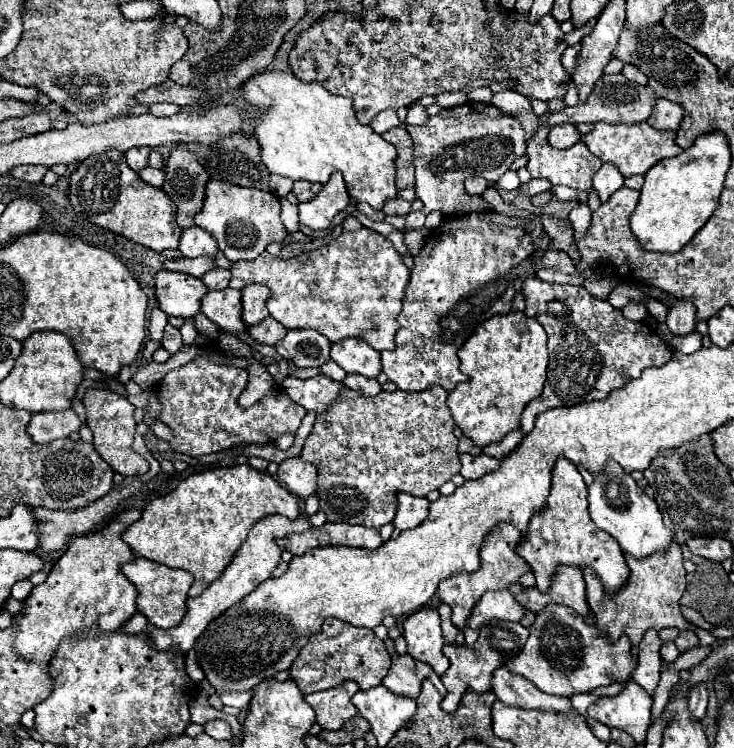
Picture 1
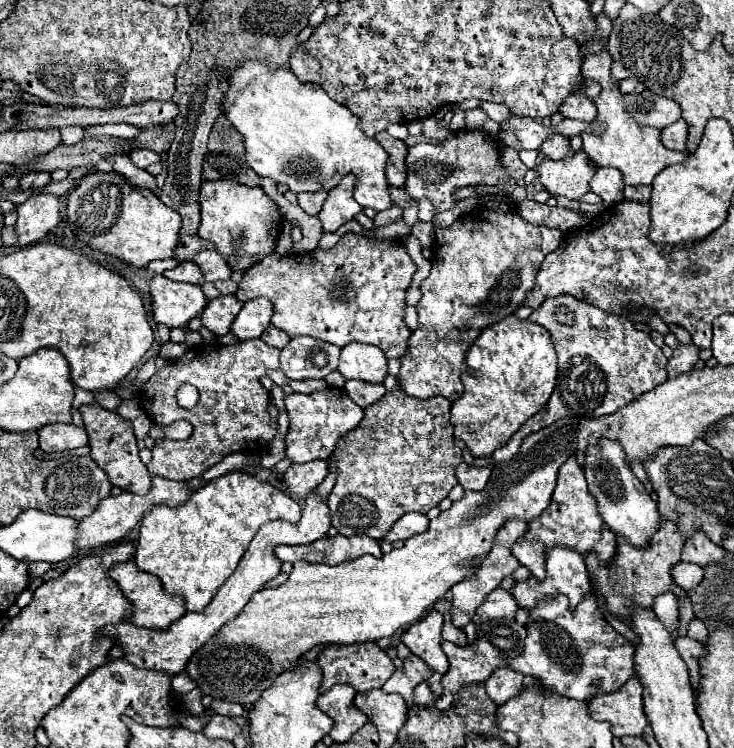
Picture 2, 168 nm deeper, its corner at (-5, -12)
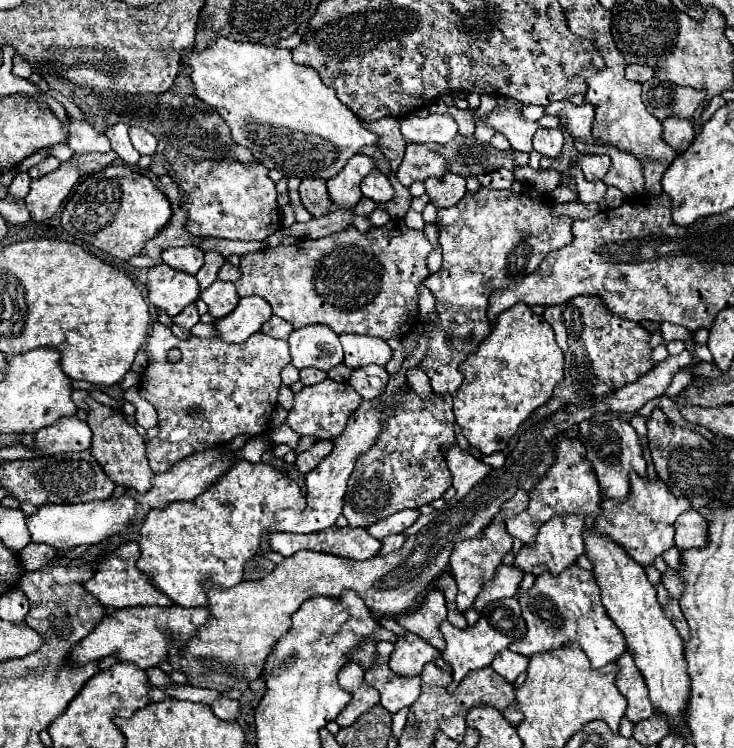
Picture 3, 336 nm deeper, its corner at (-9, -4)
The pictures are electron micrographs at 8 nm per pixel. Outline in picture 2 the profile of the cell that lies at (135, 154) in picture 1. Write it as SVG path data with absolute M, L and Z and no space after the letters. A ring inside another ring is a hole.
M134 148L130 152L130 158L132 158L132 162L138 168L146 168L146 166L150 166L150 164L154 164L154 162L160 160L160 156L154 150L148 150L148 148Z

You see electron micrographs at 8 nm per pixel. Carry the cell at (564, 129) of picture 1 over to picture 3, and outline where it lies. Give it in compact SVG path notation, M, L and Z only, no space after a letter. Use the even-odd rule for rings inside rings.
M540 128L536 134L534 134L534 150L540 152L542 156L548 156L548 158L556 158L560 154L564 146L564 136L562 136L562 130L560 128Z

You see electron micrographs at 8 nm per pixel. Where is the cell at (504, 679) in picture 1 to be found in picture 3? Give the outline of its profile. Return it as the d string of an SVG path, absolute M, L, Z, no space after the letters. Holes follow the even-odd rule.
M504 650L500 652L500 656L496 656L496 660L492 662L492 668L510 684L514 684L514 680L518 678L518 672L526 672L528 668L528 658L512 652L512 650Z

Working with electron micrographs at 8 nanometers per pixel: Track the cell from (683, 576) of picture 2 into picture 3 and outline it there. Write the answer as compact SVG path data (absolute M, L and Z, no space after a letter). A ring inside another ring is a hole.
M670 548L668 552L664 552L664 562L674 570L674 572L680 572L682 568L682 554L678 548Z

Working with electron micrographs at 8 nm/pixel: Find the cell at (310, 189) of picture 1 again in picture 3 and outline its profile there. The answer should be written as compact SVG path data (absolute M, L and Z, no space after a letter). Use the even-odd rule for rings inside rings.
M306 178L300 188L300 200L304 204L304 208L314 216L320 218L324 214L328 214L328 208L332 206L330 196L326 192L326 182L320 178Z

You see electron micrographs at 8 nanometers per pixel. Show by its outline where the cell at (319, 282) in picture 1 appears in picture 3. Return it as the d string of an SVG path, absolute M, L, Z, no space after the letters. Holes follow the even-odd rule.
M392 218L388 224L394 224L394 226L382 226L382 228L372 228L370 232L358 232L354 226L348 226L346 230L338 232L338 234L330 234L326 238L318 238L318 240L312 240L312 238L306 238L306 240L298 240L294 246L276 246L272 250L260 250L260 252L250 252L250 254L244 254L240 258L240 272L242 276L234 282L236 286L236 292L240 296L262 296L264 300L268 300L268 304L272 306L274 314L280 316L282 320L290 322L294 328L304 328L304 326L310 326L310 324L324 324L328 328L332 328L336 334L366 334L366 336L378 336L382 340L390 340L390 338L404 338L410 328L412 328L412 316L418 316L418 288L416 284L422 282L430 272L426 268L426 256L432 252L432 244L424 238L424 232L418 232L418 230L410 230L404 220L400 218Z

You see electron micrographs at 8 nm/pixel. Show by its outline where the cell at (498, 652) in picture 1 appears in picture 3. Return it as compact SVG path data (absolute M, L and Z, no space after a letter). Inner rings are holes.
M504 598L504 600L496 600L494 604L488 604L482 610L480 620L474 626L468 626L468 628L460 630L460 628L452 626L450 622L442 622L440 630L442 630L444 640L446 640L446 650L442 652L442 658L452 666L452 678L454 680L446 688L452 694L470 670L488 668L492 664L492 660L496 658L496 654L506 650L510 644L522 640L524 634L526 634L526 622L522 618L518 600L516 598Z

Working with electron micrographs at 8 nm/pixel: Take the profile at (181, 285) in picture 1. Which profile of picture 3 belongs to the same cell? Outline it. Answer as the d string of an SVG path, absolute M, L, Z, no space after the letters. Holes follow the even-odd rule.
M166 264L148 270L148 300L168 316L180 314L200 298L200 284L192 274L172 270Z

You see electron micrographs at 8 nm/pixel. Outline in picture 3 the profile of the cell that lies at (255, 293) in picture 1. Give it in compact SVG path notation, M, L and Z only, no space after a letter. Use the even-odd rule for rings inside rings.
M260 296L240 298L238 306L228 318L216 320L218 336L226 342L246 342L252 334L260 332L262 324L272 316L272 308Z

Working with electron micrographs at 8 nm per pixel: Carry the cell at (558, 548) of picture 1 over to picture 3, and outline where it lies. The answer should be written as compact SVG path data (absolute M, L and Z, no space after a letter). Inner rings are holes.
M560 438L558 446L558 460L556 464L546 472L544 478L536 484L536 488L530 492L530 506L524 510L520 516L514 516L508 520L506 528L508 532L518 538L522 544L532 544L536 540L536 534L542 524L546 524L554 516L566 516L566 514L576 514L582 518L598 518L602 514L602 496L598 488L596 474L586 466L586 450L580 440L564 440Z

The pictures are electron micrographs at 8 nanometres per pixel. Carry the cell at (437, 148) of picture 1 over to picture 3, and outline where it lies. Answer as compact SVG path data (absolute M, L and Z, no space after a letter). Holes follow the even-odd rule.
M408 144L396 178L400 180L400 184L410 186L428 178L440 178L444 176L444 172L448 172L448 162L444 156L426 148L424 144Z

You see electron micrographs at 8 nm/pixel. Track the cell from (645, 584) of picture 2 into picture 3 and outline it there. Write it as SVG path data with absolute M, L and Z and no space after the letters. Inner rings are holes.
M636 474L630 476L632 492L626 502L604 500L602 510L604 514L596 520L596 532L614 540L624 552L636 560L642 568L652 566L656 556L662 556L666 550L674 546L674 522L682 512L688 512L692 506L684 498L672 496L668 488L664 488L662 480L644 480Z

